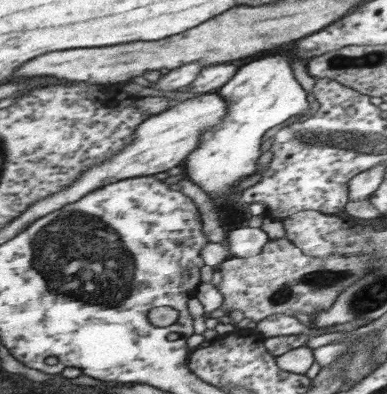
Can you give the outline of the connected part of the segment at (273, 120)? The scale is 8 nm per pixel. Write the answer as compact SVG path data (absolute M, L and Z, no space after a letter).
M288 55L252 60L220 87L218 95L226 100L229 113L220 123L202 132L197 150L183 163L186 178L206 191L216 205L236 197L238 192L234 189L240 179L256 173L256 161L263 154L261 145L264 133L280 123L286 123L286 119L294 115L303 116L308 111L306 91L296 81Z

